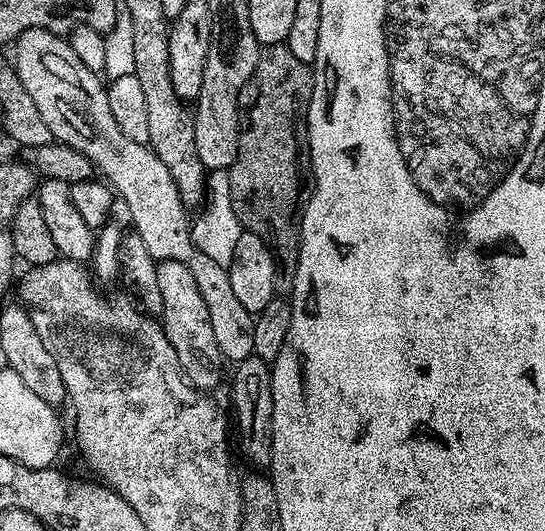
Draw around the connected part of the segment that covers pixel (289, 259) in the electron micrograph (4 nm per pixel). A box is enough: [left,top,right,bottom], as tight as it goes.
[227,45,313,297]

